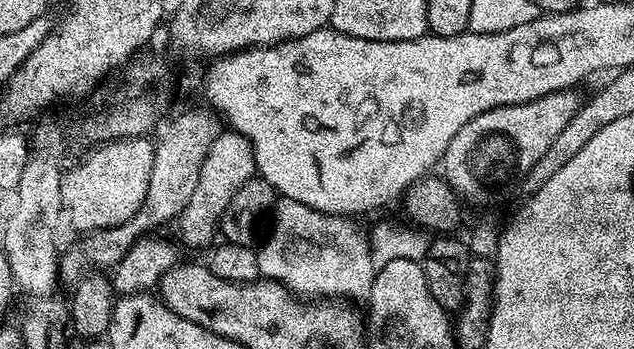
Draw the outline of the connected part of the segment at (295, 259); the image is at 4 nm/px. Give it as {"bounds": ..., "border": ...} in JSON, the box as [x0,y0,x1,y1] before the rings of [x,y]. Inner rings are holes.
{"bounds":[257,196,377,302],"border":[[[281,196],[271,209],[273,225],[269,228],[269,237],[257,248],[259,270],[262,277],[281,284],[298,298],[344,298],[349,302],[368,301],[377,268],[372,265],[369,236],[357,229],[357,220],[348,216],[333,216],[329,212],[320,212],[303,206],[291,198]]]}

